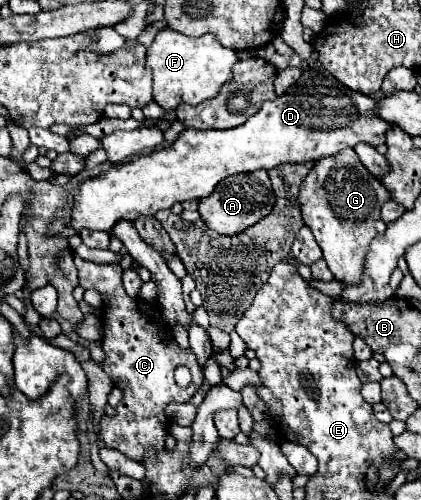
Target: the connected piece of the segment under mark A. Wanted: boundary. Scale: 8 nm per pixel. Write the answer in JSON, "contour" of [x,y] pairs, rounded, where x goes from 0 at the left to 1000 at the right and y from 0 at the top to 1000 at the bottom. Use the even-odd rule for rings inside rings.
{"contour":[[[613,338],[599,346],[570,346],[570,350],[546,350],[542,358],[527,358],[513,370],[513,382],[504,390],[494,390],[489,398],[475,398],[470,422],[499,458],[518,462],[523,470],[565,470],[589,454],[608,450],[622,434],[632,434],[646,422],[651,402],[656,398],[651,398],[637,346],[627,338]]]}

